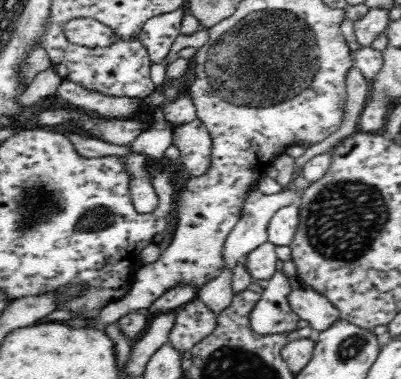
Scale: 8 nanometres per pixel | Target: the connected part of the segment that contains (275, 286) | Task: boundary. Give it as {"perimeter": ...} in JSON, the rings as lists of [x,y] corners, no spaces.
{"perimeter":[[[277,269],[264,288],[261,301],[251,316],[251,327],[258,334],[281,334],[297,329],[300,317],[290,304],[291,278]]]}

